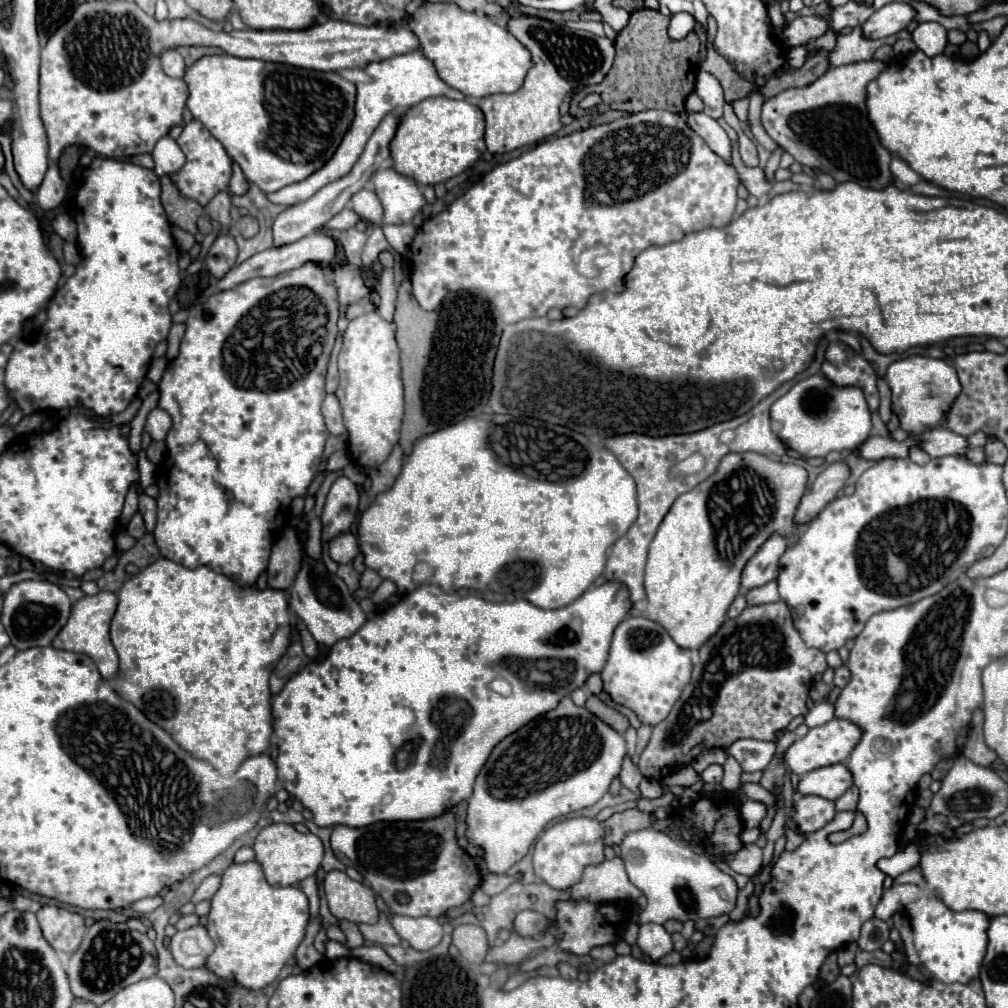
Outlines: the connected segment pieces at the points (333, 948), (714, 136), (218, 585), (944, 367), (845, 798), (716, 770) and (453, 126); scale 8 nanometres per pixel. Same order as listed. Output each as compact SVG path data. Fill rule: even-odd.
M327 940L325 942L325 956L329 960L335 960L335 958L343 958L343 956L349 956L349 948L337 940Z
M691 112L687 122L695 130L695 134L699 134L717 156L721 156L723 160L727 160L727 164L731 164L731 140L727 132L717 124L717 120L709 118L707 114Z
M159 558L151 566L143 568L137 576L129 578L123 588L117 594L119 604L117 612L111 622L111 642L119 654L119 674L115 678L115 692L123 696L127 702L135 704L151 722L159 724L163 730L167 730L173 740L187 750L195 758L203 758L215 766L217 772L221 774L233 774L237 766L255 754L261 754L265 748L269 748L269 738L273 732L273 716L271 716L271 704L269 704L269 674L271 666L283 656L285 648L289 646L291 640L291 626L289 626L289 610L287 610L287 592L277 592L277 590L245 590L239 588L235 582L231 582L227 576L213 572L207 566L199 568L185 568L183 564L175 564L173 560Z
M907 356L895 360L885 374L887 384L893 392L893 412L899 416L901 426L937 426L943 422L953 398L961 392L955 368L945 360L935 360L929 356Z
M851 786L843 796L839 796L835 800L835 808L837 810L855 810L857 808L857 800L859 800L859 792L855 786Z
M711 764L709 768L705 768L705 770L703 770L701 778L703 778L703 782L719 784L719 782L721 782L721 778L723 778L723 768L721 768L719 764Z
M441 96L427 98L399 116L397 130L391 140L393 168L395 172L403 172L403 176L415 176L421 186L447 182L467 170L485 152L483 128L485 120L477 106Z

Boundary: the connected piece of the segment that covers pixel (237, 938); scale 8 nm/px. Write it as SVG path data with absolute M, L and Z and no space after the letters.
M255 860L231 864L221 876L221 886L211 898L211 912L207 914L207 932L211 940L215 940L215 950L207 958L205 968L225 980L235 980L251 992L261 990L269 986L287 960L293 958L307 924L309 902L297 886L269 886Z

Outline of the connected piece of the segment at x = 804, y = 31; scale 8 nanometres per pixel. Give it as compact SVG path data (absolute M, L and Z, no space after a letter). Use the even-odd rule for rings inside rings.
M799 16L783 30L783 38L789 46L801 46L809 40L823 36L825 30L827 22L821 16Z

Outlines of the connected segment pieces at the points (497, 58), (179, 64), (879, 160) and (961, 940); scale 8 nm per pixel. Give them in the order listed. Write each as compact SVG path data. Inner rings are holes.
M453 2L421 4L409 24L419 40L419 50L431 60L439 78L469 98L485 98L497 92L515 92L531 68L529 50L517 42L505 28L493 24L487 16L465 12Z
M165 50L161 54L161 66L163 66L163 72L167 76L173 76L173 78L181 78L183 76L183 68L185 68L185 62L181 58L181 54L177 50Z
M855 62L847 66L829 68L821 78L817 78L813 84L803 88L789 88L779 92L773 98L767 98L763 102L761 110L761 124L765 132L785 150L789 152L801 166L807 166L811 170L821 170L825 174L831 174L831 178L837 184L843 182L859 182L863 188L875 188L883 190L893 184L893 174L889 170L891 154L881 146L873 126L867 120L865 110L865 96L867 96L867 84L879 76L879 72L885 68L883 62Z
M927 894L911 902L905 912L911 918L911 926L915 928L915 948L929 976L945 984L953 984L953 982L965 984L977 978L987 946L987 934L985 934L989 926L987 914L975 910L953 912L937 896L929 898Z

